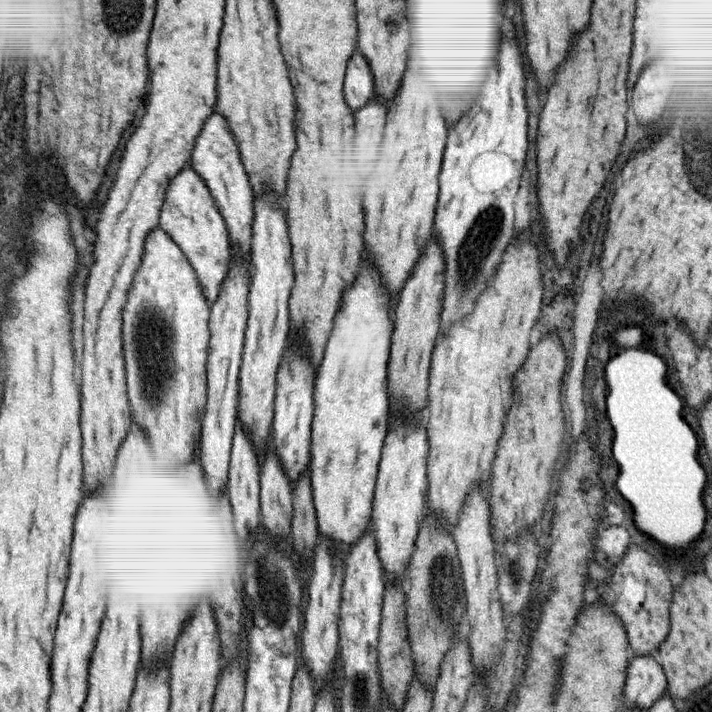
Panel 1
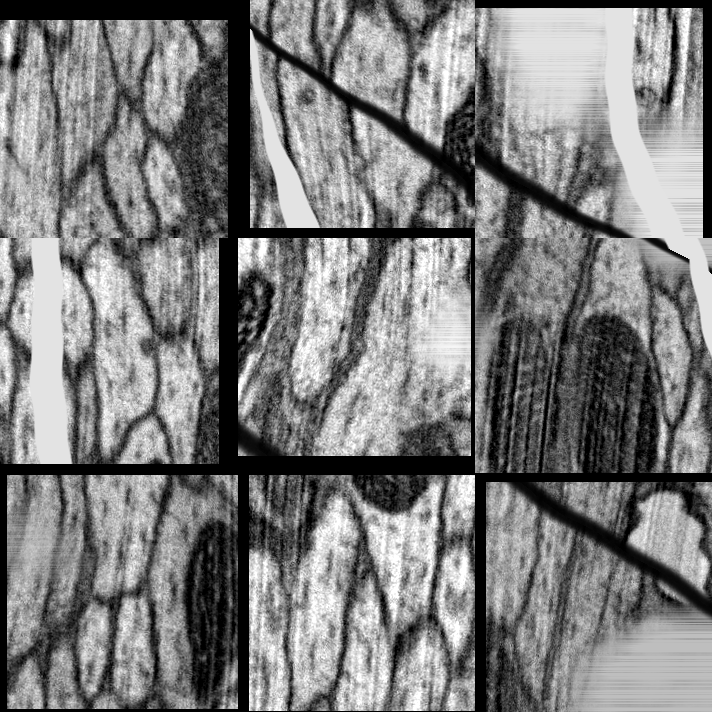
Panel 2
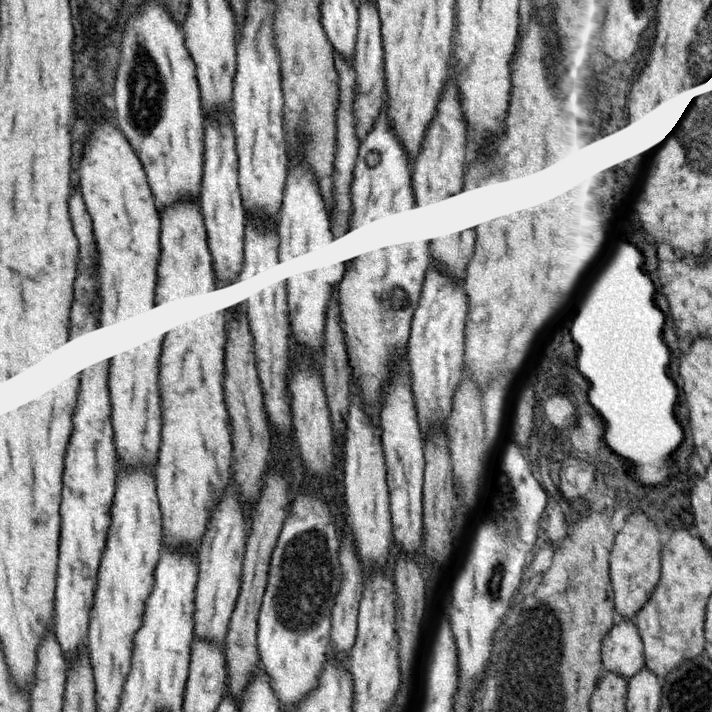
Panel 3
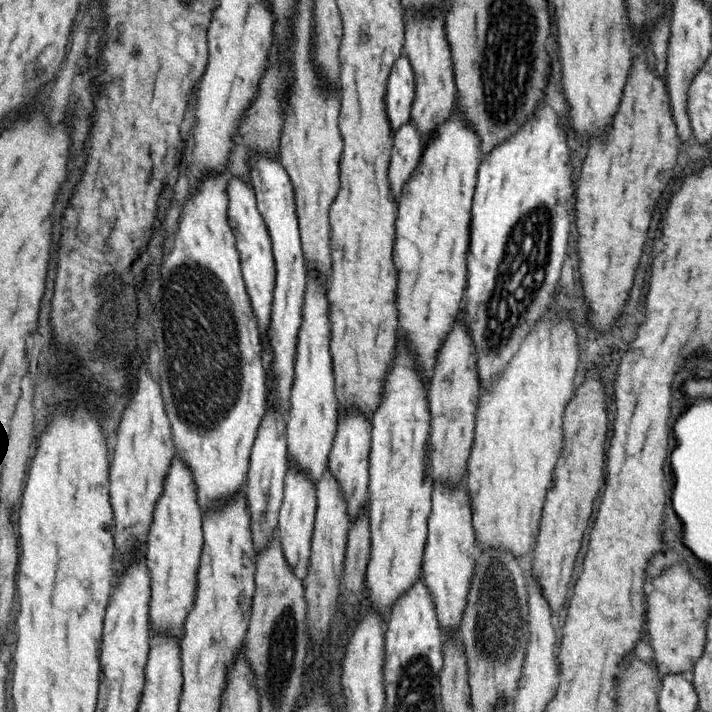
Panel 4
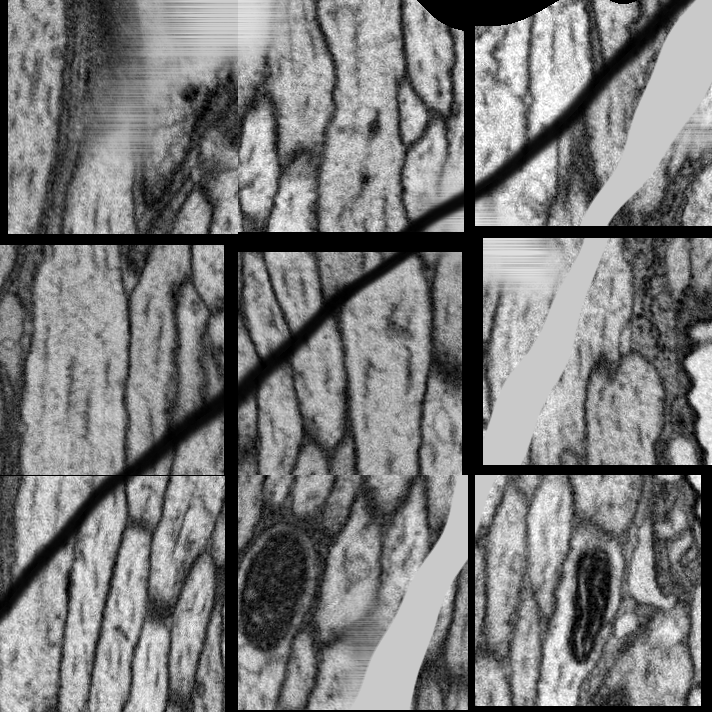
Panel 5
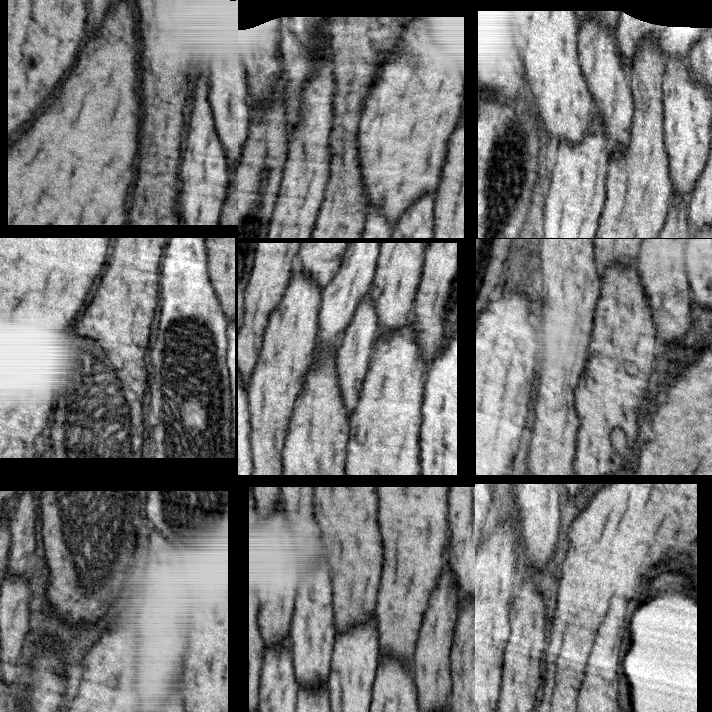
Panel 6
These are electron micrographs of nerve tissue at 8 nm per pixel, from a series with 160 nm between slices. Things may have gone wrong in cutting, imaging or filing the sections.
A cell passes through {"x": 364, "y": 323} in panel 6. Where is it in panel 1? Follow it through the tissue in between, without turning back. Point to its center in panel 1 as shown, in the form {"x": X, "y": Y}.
{"x": 369, "y": 119}

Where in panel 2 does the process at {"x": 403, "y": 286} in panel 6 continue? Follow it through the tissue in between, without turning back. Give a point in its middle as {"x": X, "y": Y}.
{"x": 132, "y": 675}

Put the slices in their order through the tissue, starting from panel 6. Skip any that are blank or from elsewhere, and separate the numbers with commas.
6, 2, 4, 1, 5, 3

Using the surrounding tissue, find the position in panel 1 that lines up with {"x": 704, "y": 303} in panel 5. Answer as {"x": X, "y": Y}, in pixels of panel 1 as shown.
{"x": 626, "y": 248}

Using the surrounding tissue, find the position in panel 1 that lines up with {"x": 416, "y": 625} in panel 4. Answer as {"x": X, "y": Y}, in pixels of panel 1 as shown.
{"x": 360, "y": 642}

